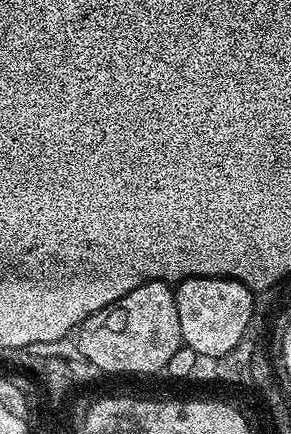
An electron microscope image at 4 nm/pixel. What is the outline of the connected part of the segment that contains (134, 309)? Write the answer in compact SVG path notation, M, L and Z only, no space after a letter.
M161 279L143 283L110 305L99 303L90 309L74 328L74 342L105 376L152 377L157 374L154 370L154 319L174 319L174 313L178 313L176 293L169 284Z

